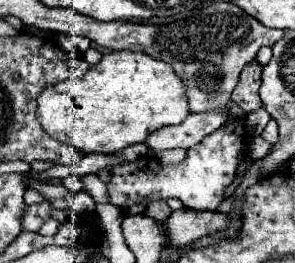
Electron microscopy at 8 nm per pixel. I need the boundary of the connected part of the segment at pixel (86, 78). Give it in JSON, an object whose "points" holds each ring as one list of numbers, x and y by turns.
{"points":[[111,51,103,55,103,59,97,65,93,65,83,77,65,79,61,83,49,85,37,95,37,117,45,133,57,141,69,143,81,153,111,155,129,145,143,143,149,133,167,125,177,125,187,115,189,109,187,109,185,85,175,75,175,71,167,63,135,51]]}

